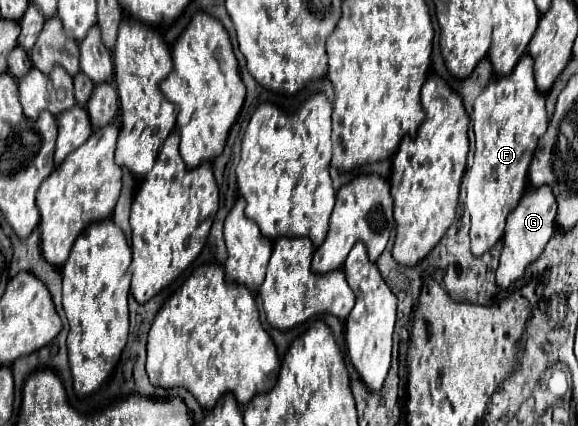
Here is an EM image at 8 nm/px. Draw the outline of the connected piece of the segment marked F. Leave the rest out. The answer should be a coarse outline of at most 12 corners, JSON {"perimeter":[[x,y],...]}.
{"perimeter":[[525,54],[473,108],[471,252],[503,236],[547,132]]}

